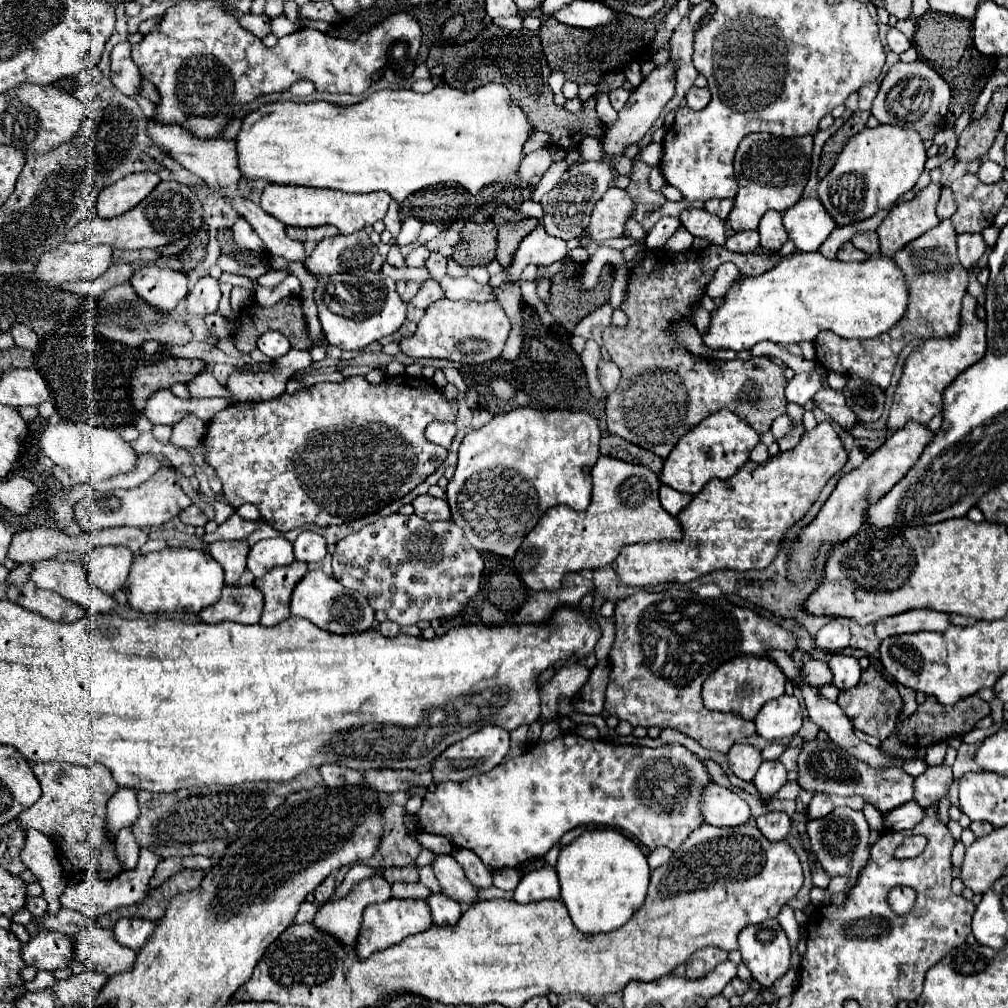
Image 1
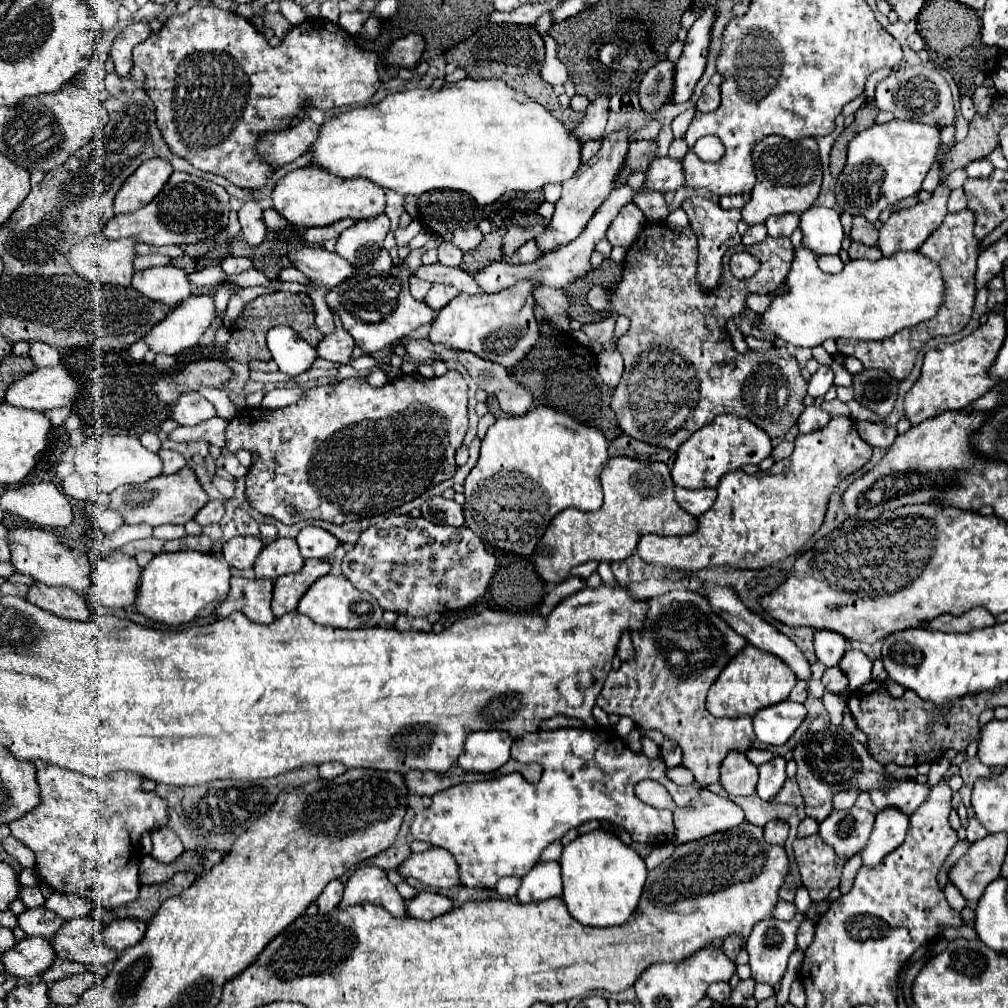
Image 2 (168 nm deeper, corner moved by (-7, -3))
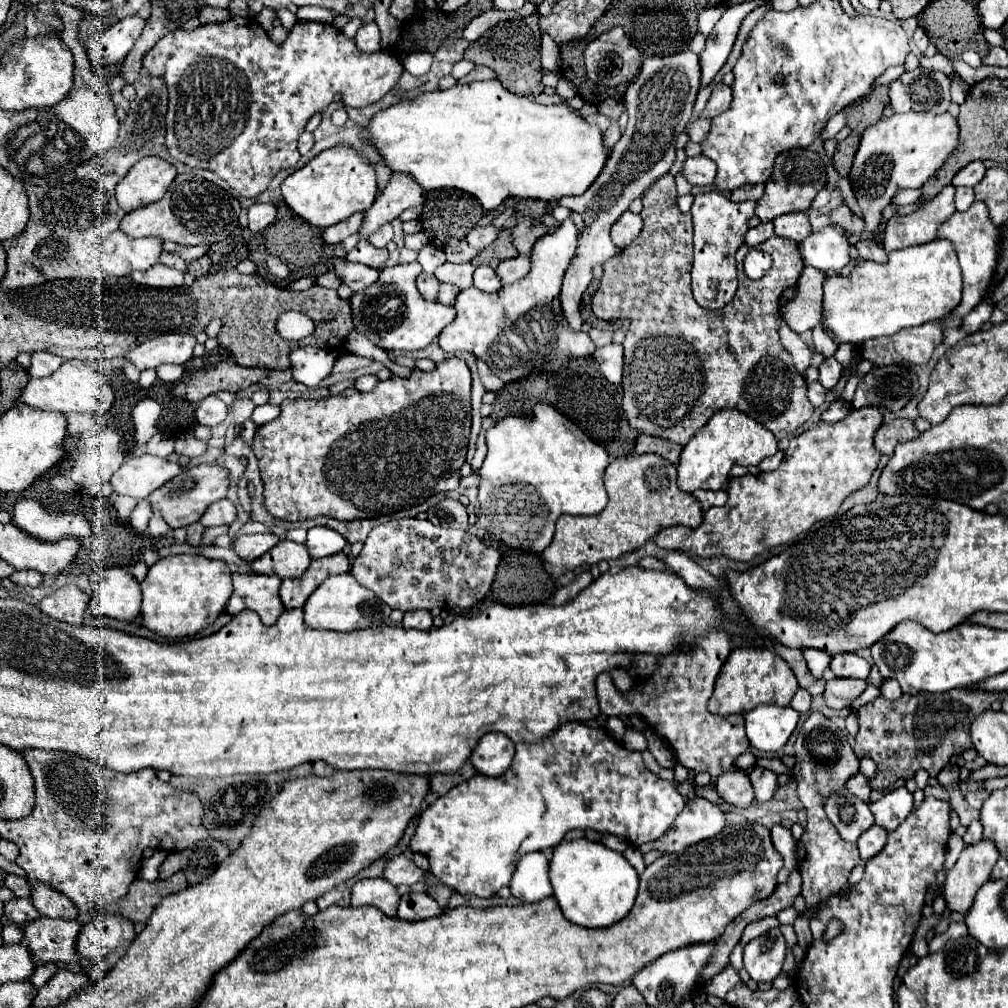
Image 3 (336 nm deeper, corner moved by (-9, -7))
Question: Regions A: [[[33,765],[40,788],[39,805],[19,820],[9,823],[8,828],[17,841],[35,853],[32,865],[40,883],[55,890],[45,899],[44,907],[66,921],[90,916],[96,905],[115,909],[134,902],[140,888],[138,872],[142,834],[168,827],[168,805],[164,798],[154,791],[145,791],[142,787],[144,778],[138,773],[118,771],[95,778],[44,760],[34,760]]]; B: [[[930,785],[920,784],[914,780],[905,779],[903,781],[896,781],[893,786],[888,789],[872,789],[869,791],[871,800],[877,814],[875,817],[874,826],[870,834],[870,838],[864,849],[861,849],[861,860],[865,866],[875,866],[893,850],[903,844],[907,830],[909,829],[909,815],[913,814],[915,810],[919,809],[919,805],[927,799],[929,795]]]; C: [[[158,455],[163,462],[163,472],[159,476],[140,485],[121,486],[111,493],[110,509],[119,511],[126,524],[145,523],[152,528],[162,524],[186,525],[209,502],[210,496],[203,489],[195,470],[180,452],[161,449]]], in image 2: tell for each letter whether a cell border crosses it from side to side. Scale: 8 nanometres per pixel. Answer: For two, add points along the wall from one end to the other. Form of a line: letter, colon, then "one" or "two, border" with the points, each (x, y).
A: two, border (55, 891), (80, 895), (96, 904)
B: two, border (878, 811), (886, 807), (892, 807), (908, 815)
C: two, border (189, 464), (185, 464), (173, 473), (162, 473)

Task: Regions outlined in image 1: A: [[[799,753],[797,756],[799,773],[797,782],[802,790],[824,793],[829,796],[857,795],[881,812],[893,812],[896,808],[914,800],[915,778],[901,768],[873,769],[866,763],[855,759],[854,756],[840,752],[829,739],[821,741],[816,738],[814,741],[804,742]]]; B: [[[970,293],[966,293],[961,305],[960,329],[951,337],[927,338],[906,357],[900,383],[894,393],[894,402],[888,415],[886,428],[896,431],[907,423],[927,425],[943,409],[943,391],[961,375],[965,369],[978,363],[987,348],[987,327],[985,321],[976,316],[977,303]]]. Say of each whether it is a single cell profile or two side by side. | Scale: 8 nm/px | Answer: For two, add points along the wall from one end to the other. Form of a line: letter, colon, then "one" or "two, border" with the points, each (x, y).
A: one
B: one

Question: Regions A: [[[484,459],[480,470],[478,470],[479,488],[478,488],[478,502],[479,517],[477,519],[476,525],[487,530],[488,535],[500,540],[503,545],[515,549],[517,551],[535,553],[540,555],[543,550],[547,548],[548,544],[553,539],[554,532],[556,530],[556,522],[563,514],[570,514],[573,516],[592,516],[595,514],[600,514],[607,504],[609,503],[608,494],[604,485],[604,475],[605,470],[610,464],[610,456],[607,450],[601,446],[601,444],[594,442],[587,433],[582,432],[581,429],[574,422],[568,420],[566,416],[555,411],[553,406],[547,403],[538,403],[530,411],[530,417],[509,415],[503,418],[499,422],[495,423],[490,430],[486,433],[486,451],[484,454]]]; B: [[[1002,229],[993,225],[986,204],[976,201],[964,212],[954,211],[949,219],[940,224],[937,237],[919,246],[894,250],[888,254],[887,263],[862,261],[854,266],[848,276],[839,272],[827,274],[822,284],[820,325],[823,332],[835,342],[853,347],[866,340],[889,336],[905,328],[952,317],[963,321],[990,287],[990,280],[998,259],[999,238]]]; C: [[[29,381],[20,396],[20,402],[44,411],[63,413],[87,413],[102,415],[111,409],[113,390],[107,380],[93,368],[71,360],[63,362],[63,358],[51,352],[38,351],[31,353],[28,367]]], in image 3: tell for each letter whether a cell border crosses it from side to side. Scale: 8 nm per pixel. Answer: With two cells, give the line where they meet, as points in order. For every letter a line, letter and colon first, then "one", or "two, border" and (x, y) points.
A: one
B: two, border (936, 237), (945, 239), (952, 246), (961, 271), (961, 298), (948, 316)
C: two, border (63, 362), (49, 375), (30, 378)

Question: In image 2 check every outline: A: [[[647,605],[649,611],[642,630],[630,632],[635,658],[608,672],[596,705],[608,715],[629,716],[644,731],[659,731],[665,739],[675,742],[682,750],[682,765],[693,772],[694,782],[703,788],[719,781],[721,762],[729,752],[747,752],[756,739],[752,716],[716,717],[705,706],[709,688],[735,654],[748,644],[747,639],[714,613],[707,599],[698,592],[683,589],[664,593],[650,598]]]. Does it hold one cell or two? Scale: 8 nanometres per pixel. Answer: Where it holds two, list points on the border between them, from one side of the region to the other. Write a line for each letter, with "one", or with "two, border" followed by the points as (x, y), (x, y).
A: one

